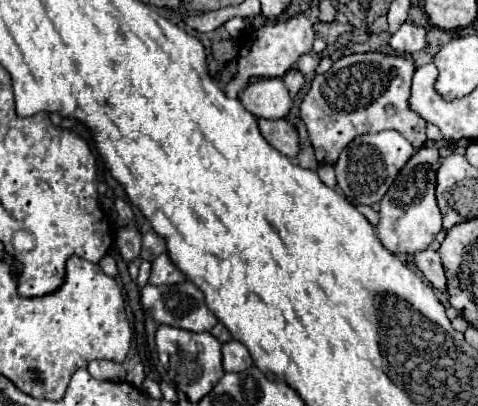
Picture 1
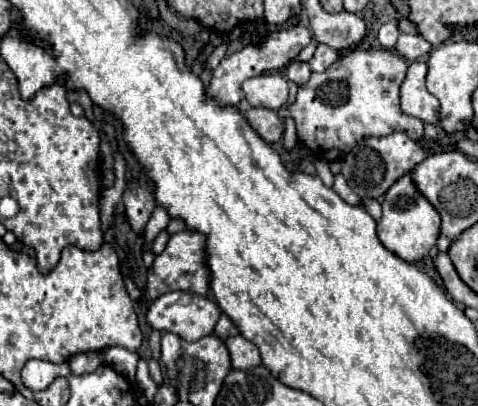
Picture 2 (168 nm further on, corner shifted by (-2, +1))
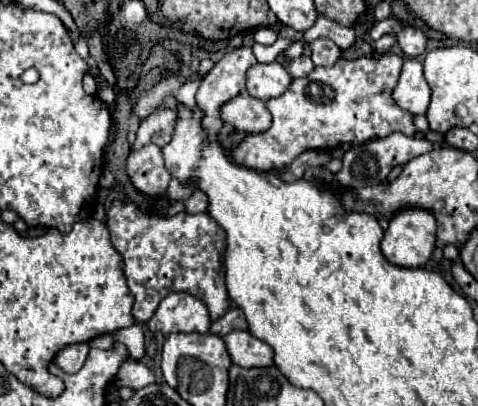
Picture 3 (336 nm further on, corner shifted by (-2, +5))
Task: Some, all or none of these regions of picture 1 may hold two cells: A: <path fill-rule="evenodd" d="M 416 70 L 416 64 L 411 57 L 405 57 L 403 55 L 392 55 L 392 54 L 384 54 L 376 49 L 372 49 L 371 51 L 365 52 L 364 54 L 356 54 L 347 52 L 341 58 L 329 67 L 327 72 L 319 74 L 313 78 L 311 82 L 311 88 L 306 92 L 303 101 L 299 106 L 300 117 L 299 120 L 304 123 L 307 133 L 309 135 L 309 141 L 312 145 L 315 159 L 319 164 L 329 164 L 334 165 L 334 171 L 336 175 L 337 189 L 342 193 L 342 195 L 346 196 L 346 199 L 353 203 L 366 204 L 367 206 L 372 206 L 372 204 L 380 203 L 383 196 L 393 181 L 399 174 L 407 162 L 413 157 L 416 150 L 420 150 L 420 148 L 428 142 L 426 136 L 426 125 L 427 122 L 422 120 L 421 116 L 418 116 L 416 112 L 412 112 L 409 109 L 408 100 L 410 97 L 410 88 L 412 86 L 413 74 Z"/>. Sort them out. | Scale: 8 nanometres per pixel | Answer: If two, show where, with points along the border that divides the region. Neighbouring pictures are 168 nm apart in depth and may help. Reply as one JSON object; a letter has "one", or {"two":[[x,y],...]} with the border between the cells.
{"A":{"two":[[415,150],[396,129],[361,133],[340,152],[334,165]]}}

